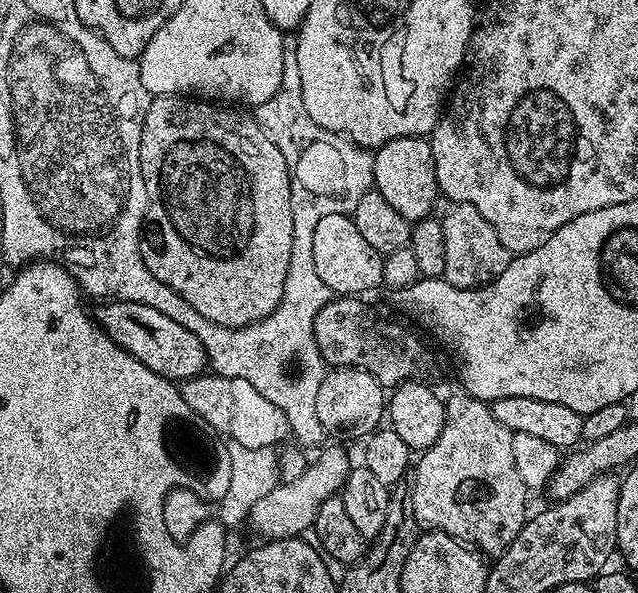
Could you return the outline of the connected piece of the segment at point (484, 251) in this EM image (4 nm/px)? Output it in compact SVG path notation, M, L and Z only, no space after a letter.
M453 203L448 206L445 217L440 218L443 227L443 248L445 262L443 271L444 281L451 287L460 289L478 289L480 285L489 285L513 262L514 254L503 247L499 235L495 235L495 227L475 211L473 205Z

